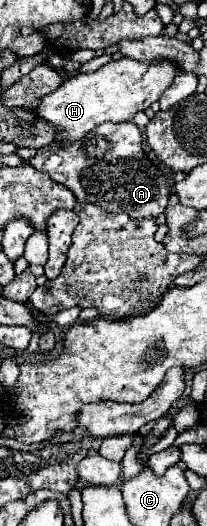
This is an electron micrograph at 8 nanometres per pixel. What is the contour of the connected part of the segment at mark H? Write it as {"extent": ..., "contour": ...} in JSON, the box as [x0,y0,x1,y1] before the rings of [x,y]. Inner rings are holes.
{"extent":[33,57,179,141],"contour":[[[123,57],[119,61],[109,61],[95,73],[77,73],[65,79],[57,91],[45,95],[39,101],[33,113],[55,127],[55,141],[77,141],[101,123],[131,121],[137,111],[145,111],[161,97],[161,93],[171,85],[177,73],[179,69],[175,69],[175,65],[171,65],[169,61],[143,65],[139,61]]]}

